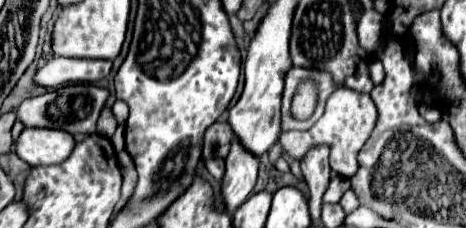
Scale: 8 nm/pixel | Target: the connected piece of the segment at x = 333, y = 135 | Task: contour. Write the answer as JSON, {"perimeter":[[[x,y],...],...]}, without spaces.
{"perimeter":[[[337,88],[329,96],[329,100],[325,104],[325,112],[313,124],[313,128],[309,128],[307,132],[299,132],[299,130],[283,132],[279,142],[269,150],[269,158],[271,158],[271,162],[275,162],[275,158],[281,154],[281,150],[285,150],[295,160],[299,160],[299,158],[303,158],[305,150],[313,148],[317,144],[329,144],[331,146],[331,154],[329,154],[331,170],[335,170],[339,176],[349,178],[357,172],[357,160],[355,160],[357,152],[367,142],[367,138],[375,126],[375,120],[377,120],[377,108],[369,94],[361,94],[361,92],[355,92],[349,88]]]}

